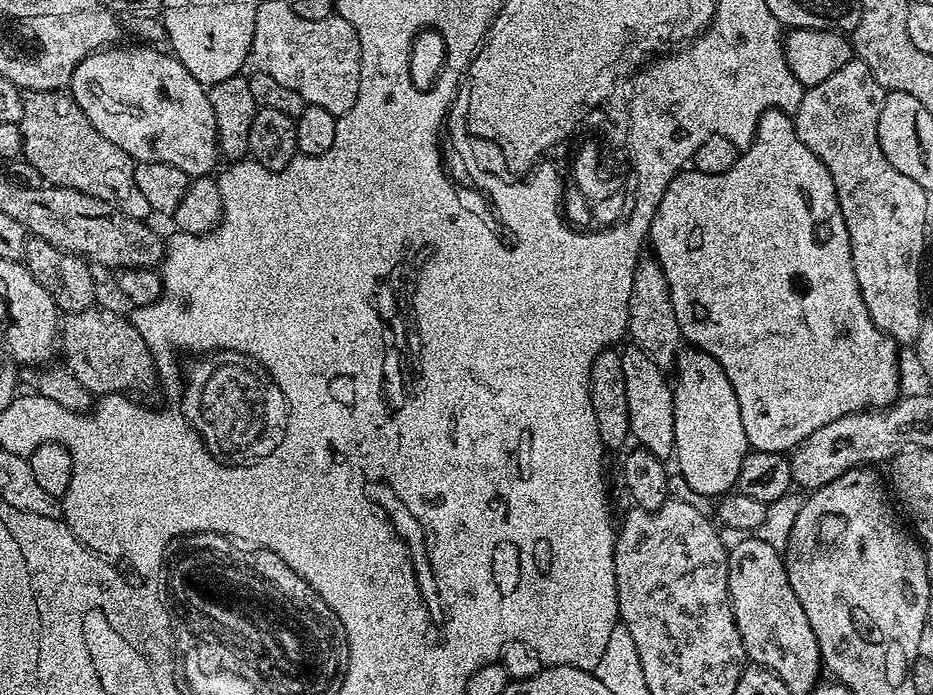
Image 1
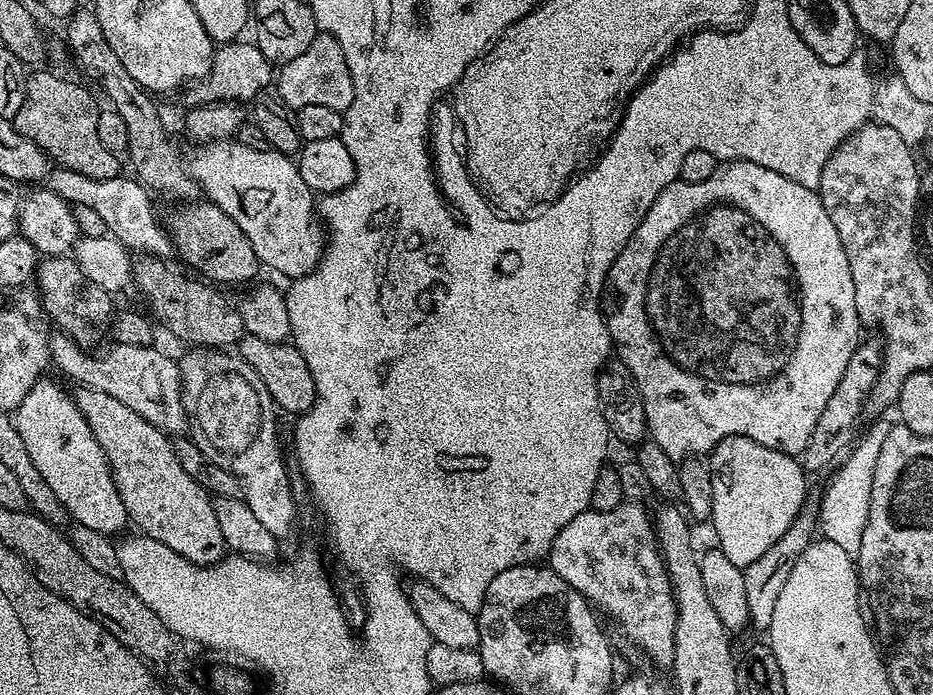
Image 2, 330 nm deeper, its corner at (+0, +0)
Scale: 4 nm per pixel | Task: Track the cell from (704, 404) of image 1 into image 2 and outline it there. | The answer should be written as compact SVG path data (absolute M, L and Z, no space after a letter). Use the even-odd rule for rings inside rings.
M745 436L722 438L722 442L712 447L706 463L712 471L714 486L710 527L720 539L717 541L722 554L726 554L734 566L746 569L750 562L762 558L805 511L809 477L797 457L762 446L762 442Z

